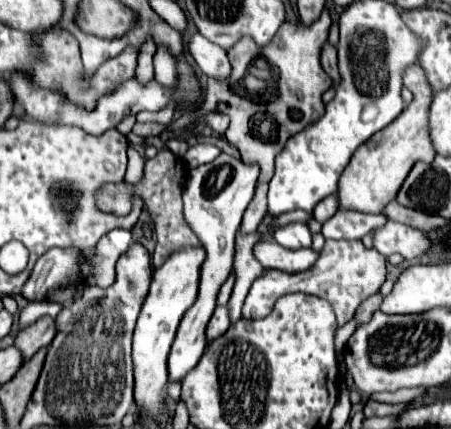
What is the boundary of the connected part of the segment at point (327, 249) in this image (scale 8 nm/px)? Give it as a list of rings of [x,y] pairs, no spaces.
[[[327,239],[325,247],[319,253],[319,259],[301,273],[285,273],[279,269],[265,269],[261,277],[257,277],[247,293],[245,305],[243,305],[243,317],[245,319],[263,319],[271,313],[275,301],[281,295],[287,293],[315,293],[317,297],[323,297],[331,301],[333,311],[337,315],[337,325],[345,325],[353,319],[355,309],[365,301],[369,295],[377,293],[379,287],[385,283],[387,275],[387,259],[377,249],[367,249],[363,241],[333,241]]]

